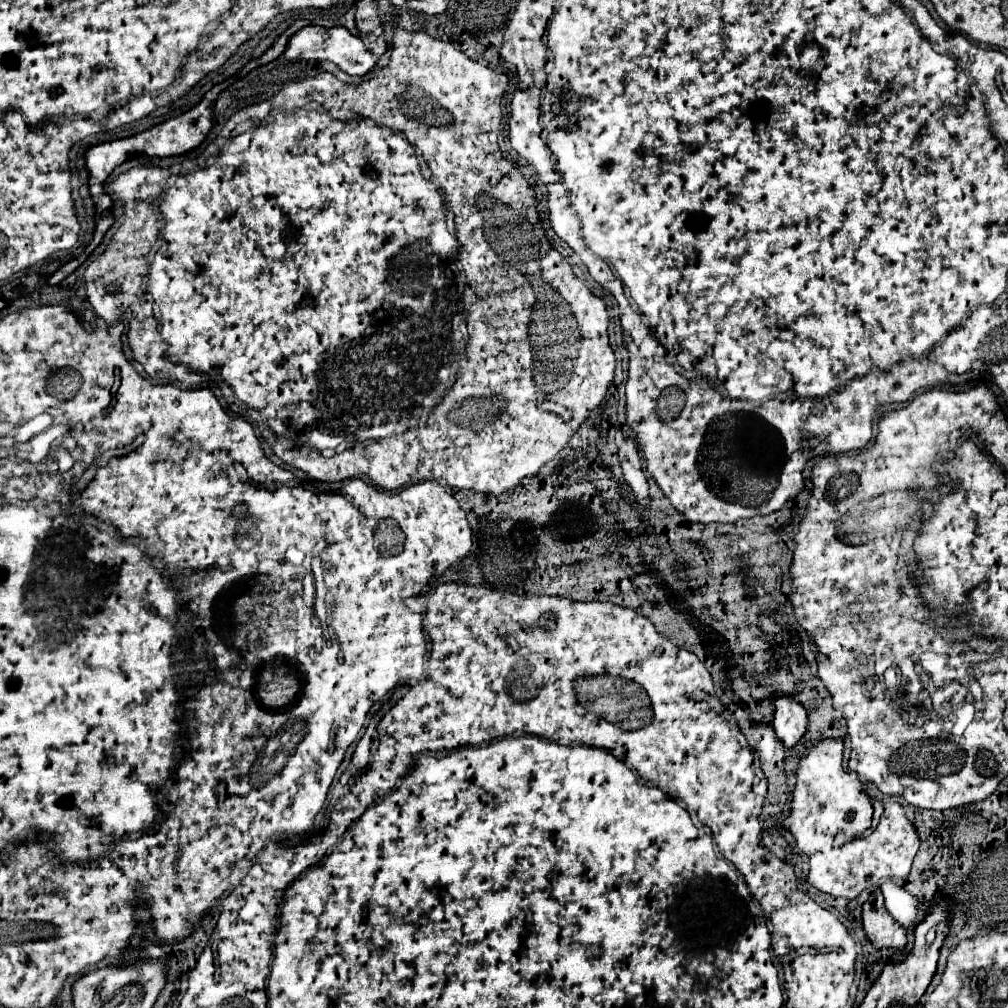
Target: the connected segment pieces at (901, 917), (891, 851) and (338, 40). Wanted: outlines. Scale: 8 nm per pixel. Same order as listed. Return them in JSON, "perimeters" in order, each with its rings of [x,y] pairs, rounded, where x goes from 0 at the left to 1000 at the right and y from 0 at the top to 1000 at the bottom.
{"perimeters":[[[[880,873],[876,879],[876,889],[878,889],[878,899],[882,903],[882,907],[896,919],[902,919],[908,913],[910,907],[910,893],[906,893],[906,889],[890,879],[886,873]]],[[[834,732],[803,736],[787,766],[791,776],[785,806],[777,813],[777,819],[789,829],[793,843],[803,849],[805,863],[801,873],[805,879],[818,887],[844,893],[876,871],[900,871],[904,855],[912,843],[912,829],[900,813],[896,800],[884,794],[878,794],[878,806],[872,819],[866,825],[856,827],[864,821],[866,798],[852,770],[836,764]]],[[[305,26],[301,30],[297,30],[289,40],[287,40],[287,48],[283,50],[285,60],[326,60],[330,63],[334,63],[340,71],[348,73],[348,75],[362,75],[366,73],[372,63],[376,62],[376,58],[358,42],[358,38],[350,36],[344,28],[340,26],[332,26],[332,28],[320,28],[320,26]]]]}

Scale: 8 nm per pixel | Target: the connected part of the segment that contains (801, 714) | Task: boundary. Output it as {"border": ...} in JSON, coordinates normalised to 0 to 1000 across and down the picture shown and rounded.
{"border":[[[779,688],[767,692],[767,722],[779,742],[787,742],[801,724],[801,704],[789,694]]]}

